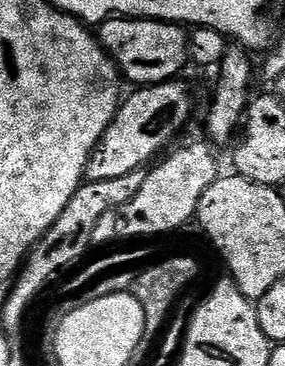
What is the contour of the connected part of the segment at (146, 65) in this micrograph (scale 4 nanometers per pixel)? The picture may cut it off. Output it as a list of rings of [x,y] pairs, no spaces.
[[[109,18],[97,27],[96,37],[102,43],[102,49],[110,55],[111,60],[118,67],[121,77],[127,83],[135,82],[133,85],[138,88],[177,79],[181,75],[178,73],[188,66],[187,31],[173,22],[154,22],[150,18]]]

